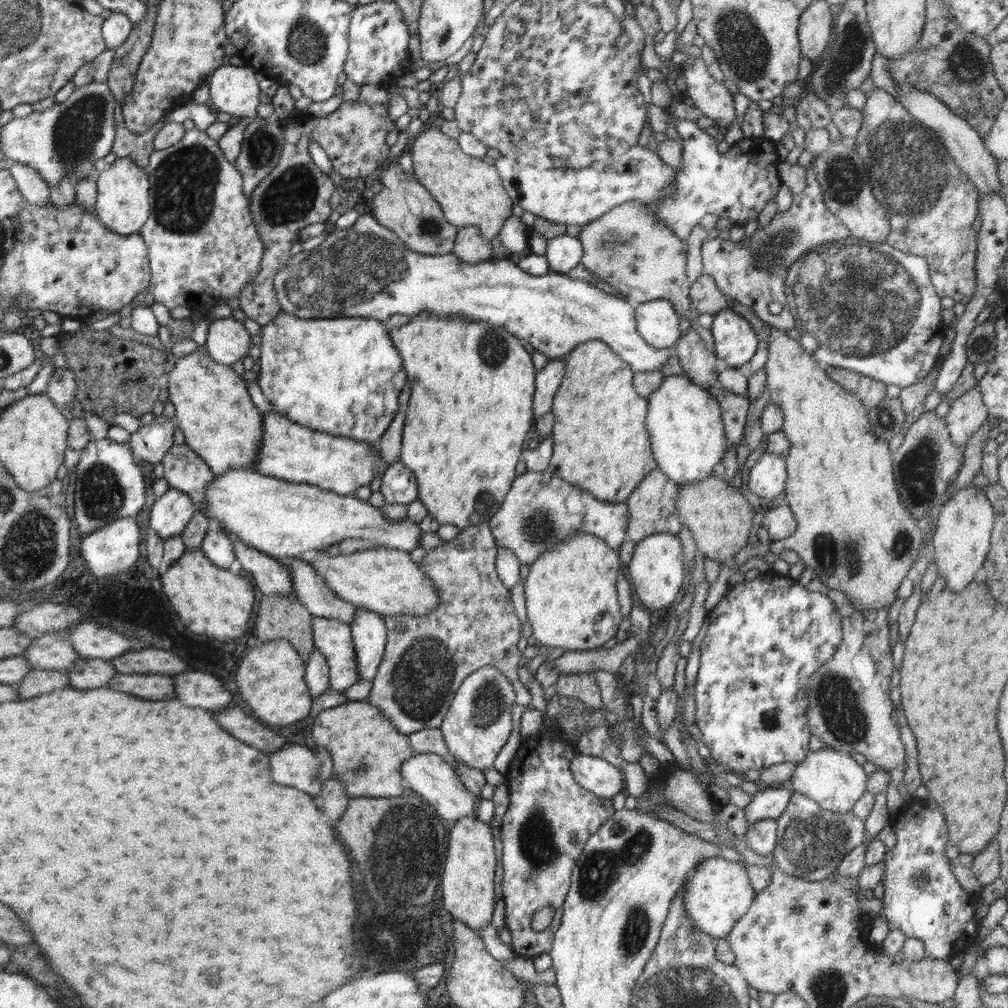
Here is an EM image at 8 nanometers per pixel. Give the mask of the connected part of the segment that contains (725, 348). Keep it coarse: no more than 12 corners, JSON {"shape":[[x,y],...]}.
{"shape":[[732,308],[714,315],[715,356],[731,371],[748,364],[759,340]]}

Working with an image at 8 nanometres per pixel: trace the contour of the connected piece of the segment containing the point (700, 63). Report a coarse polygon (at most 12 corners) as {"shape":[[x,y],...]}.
{"shape":[[700,57],[679,72],[685,95],[717,127],[736,119],[733,95]]}

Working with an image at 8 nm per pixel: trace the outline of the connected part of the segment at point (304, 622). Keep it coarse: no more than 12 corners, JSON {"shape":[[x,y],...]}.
{"shape":[[292,596],[258,604],[258,640],[287,640],[304,663],[315,649],[312,618]]}

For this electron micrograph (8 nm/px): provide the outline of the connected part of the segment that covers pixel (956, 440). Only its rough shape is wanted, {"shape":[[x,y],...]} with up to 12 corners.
{"shape":[[978,386],[949,401],[944,417],[952,442],[964,450],[989,415]]}

